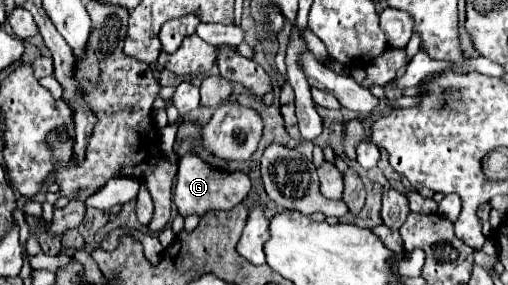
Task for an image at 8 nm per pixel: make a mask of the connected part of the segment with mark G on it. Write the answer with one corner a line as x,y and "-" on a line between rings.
189,152
179,160
177,186
175,186
173,202
177,206
177,212
183,218
187,218
191,214
197,214
201,218
209,210
231,210
233,206
237,206
239,202
245,200
245,196
249,194
249,188
251,188
251,182
247,178
247,174
243,174
243,172
225,174
221,170
213,170
199,156

